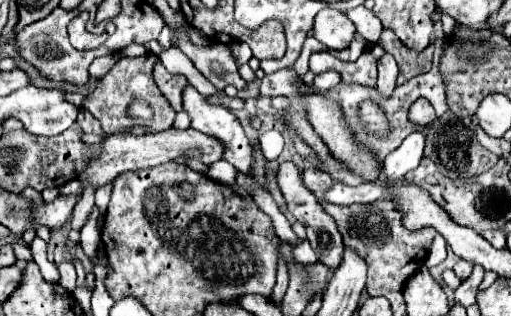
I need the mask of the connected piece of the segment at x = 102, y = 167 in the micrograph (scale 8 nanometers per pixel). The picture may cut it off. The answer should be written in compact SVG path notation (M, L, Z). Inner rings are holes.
M166 129L166 131L158 131L158 133L150 133L150 135L142 135L142 137L134 137L134 135L110 135L104 139L104 149L102 155L98 155L98 159L94 159L94 163L90 163L90 167L86 167L86 171L80 175L82 183L86 185L86 179L90 179L90 183L94 183L94 187L100 187L104 183L114 181L120 173L132 171L132 169L148 169L148 167L156 167L168 161L174 161L178 157L194 157L206 165L222 159L224 149L218 145L218 139L204 135L200 131L184 129Z

